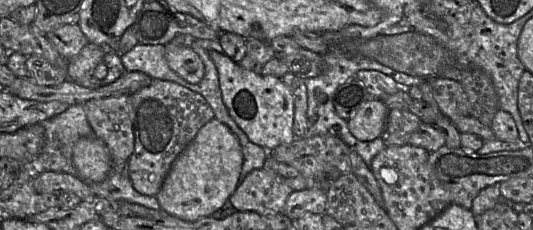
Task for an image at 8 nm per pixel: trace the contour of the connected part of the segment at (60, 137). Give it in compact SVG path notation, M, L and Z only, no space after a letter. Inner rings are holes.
M83 104L70 105L64 112L40 122L45 129L46 143L41 153L25 168L35 173L63 172L79 179L73 163L73 147L83 137L94 137Z

